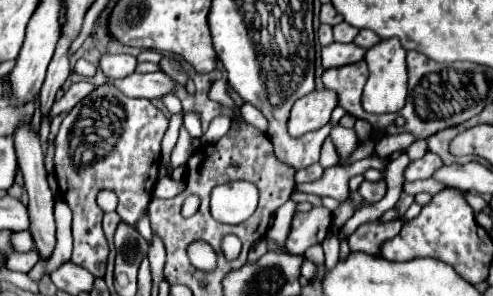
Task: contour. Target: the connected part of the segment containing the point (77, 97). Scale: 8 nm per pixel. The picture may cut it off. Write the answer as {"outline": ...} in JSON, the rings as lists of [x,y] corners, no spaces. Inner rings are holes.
{"outline":[[[88,81],[74,83],[74,85],[52,105],[54,113],[60,115],[62,111],[70,111],[78,101],[82,101],[82,99],[84,99],[86,95],[90,95],[94,89],[96,89],[96,85],[94,85],[94,83],[88,83]]]}

